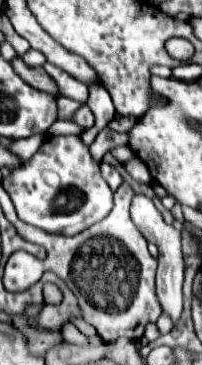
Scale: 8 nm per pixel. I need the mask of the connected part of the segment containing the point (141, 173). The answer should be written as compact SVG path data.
M135 157L131 163L127 163L125 169L127 169L127 173L129 173L133 179L137 179L137 181L141 181L141 183L151 183L151 181L153 181L151 175L149 175L149 171L147 171L147 165L145 165L141 159L137 159L137 157Z

